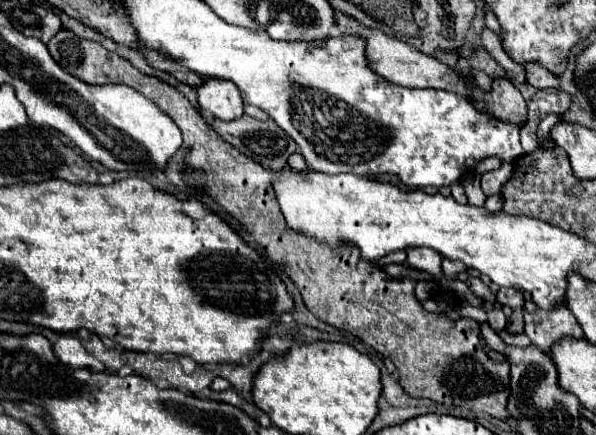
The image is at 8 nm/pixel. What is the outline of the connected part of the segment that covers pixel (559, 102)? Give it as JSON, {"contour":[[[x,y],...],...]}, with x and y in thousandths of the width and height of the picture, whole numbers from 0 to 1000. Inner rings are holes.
{"contour":[[[946,207],[936,211],[903,211],[889,234],[886,234],[886,253],[889,253],[889,280],[893,280],[893,244],[899,244],[906,257],[916,262],[946,262],[956,248],[960,221]]]}

